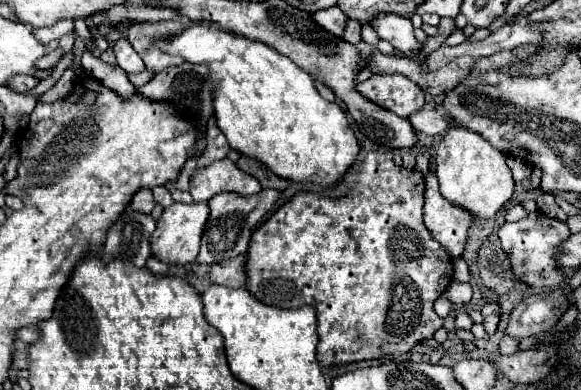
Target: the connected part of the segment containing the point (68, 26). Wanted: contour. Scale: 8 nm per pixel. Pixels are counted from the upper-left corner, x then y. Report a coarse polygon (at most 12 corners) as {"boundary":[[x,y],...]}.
{"boundary":[[59,21],[51,27],[33,29],[41,43],[73,33],[73,21]]}

